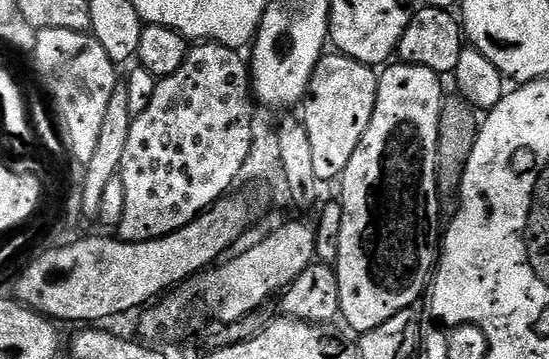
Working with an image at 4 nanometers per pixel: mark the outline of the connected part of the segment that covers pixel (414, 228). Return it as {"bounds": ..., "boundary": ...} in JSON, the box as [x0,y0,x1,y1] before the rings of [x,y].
{"bounds":[335,64,443,336],"boundary":[[[389,64],[380,71],[377,79],[377,99],[375,112],[371,116],[371,124],[367,124],[367,132],[363,132],[363,140],[359,140],[359,148],[355,148],[355,156],[351,156],[351,164],[343,171],[339,179],[341,195],[339,201],[343,208],[343,228],[339,228],[339,256],[335,263],[337,283],[339,284],[339,300],[341,301],[340,317],[353,330],[358,330],[358,335],[367,336],[372,330],[378,330],[383,323],[391,320],[401,310],[410,309],[413,301],[426,293],[431,282],[431,275],[439,261],[439,239],[443,234],[443,221],[438,210],[436,192],[436,144],[439,140],[439,118],[443,91],[441,92],[442,79],[431,68],[422,66],[407,66],[404,64]]]}

